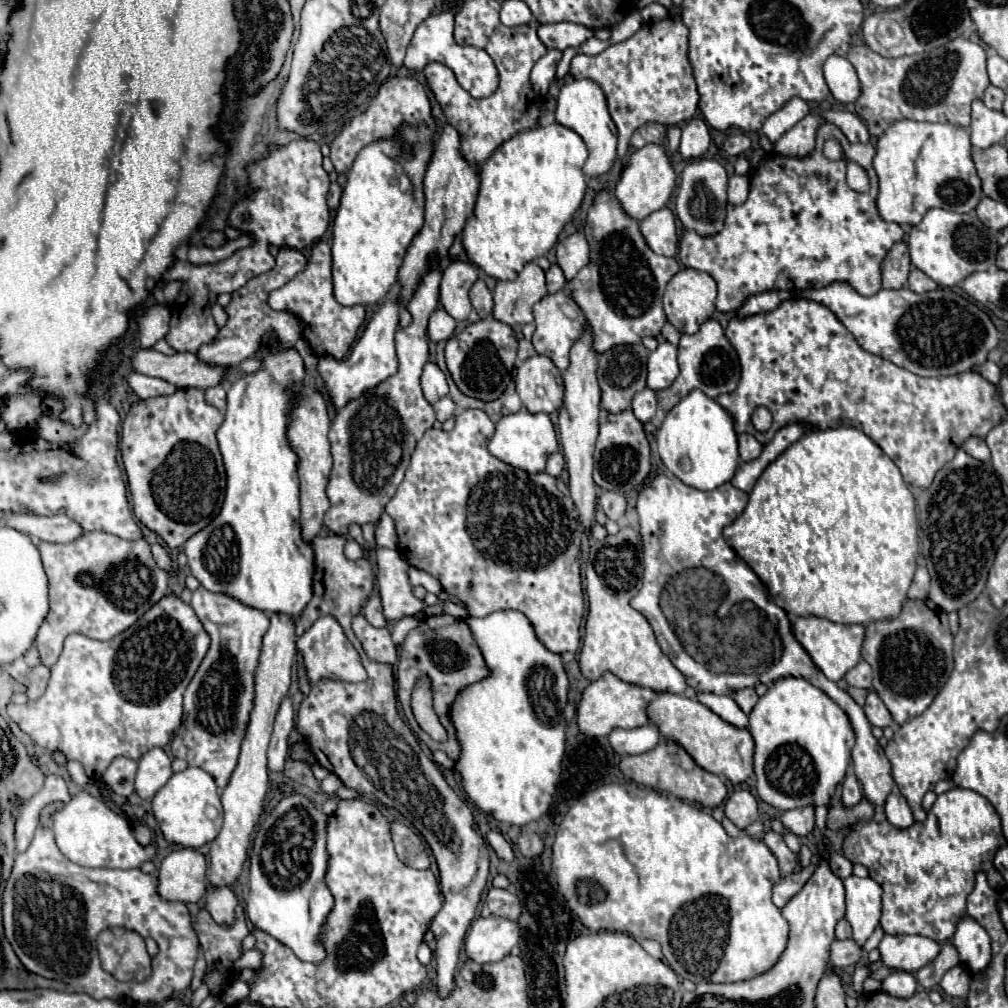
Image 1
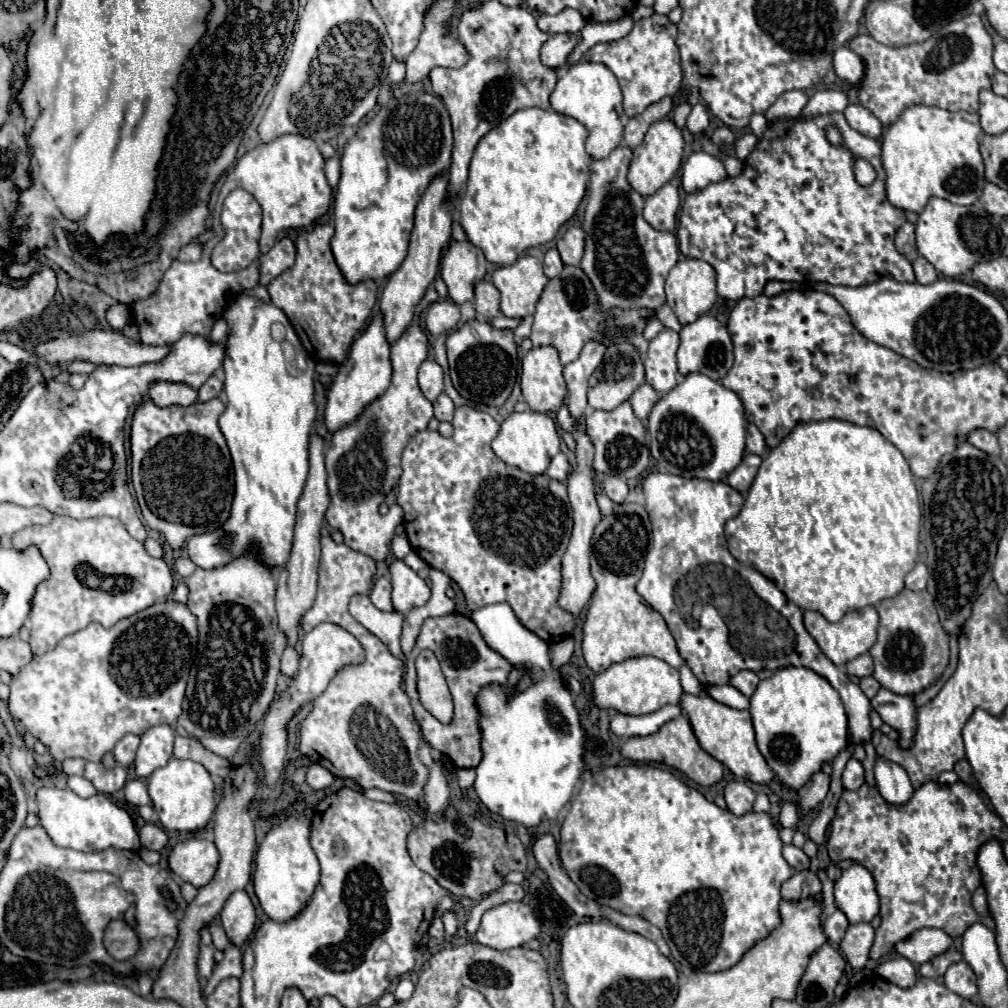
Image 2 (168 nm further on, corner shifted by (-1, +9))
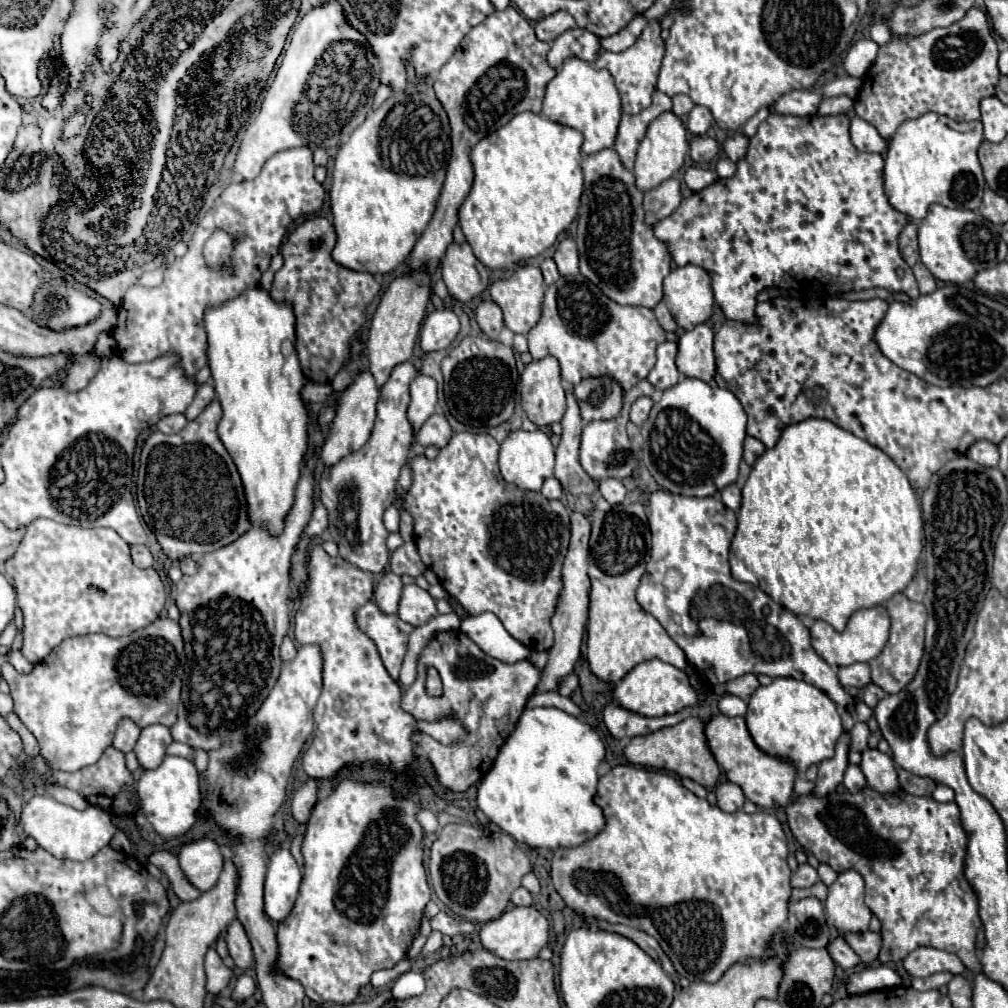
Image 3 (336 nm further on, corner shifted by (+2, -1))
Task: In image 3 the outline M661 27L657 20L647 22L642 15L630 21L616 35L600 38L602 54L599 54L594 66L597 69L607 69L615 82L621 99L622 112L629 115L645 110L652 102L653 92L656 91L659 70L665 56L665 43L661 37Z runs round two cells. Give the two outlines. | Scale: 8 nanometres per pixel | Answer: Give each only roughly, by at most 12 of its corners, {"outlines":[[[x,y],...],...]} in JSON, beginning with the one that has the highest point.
{"outlines":[[[642,15],[616,35],[600,38],[603,51],[620,53],[636,43],[648,25]],[[657,20],[632,47],[603,51],[622,112],[645,110],[656,91],[665,43]]]}

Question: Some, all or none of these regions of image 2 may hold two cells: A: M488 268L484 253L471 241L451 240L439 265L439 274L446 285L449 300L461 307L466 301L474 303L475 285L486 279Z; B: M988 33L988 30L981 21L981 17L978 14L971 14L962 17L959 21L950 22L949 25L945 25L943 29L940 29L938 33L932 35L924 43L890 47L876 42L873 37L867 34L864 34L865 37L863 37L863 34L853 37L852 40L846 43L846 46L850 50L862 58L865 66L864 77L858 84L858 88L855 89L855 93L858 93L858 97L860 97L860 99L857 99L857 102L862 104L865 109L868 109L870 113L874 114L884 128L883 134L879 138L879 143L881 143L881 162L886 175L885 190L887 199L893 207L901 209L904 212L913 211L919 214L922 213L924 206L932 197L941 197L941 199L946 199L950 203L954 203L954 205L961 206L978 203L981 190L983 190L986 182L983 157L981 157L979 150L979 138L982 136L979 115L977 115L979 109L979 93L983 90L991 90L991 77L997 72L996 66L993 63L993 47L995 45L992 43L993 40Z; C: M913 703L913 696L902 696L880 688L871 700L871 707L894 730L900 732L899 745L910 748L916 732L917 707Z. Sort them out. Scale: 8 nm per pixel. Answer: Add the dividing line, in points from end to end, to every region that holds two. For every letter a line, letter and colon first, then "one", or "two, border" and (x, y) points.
A: one
B: two, border (976, 113), (966, 110), (951, 111), (939, 106), (914, 104), (908, 106), (884, 129)
C: one

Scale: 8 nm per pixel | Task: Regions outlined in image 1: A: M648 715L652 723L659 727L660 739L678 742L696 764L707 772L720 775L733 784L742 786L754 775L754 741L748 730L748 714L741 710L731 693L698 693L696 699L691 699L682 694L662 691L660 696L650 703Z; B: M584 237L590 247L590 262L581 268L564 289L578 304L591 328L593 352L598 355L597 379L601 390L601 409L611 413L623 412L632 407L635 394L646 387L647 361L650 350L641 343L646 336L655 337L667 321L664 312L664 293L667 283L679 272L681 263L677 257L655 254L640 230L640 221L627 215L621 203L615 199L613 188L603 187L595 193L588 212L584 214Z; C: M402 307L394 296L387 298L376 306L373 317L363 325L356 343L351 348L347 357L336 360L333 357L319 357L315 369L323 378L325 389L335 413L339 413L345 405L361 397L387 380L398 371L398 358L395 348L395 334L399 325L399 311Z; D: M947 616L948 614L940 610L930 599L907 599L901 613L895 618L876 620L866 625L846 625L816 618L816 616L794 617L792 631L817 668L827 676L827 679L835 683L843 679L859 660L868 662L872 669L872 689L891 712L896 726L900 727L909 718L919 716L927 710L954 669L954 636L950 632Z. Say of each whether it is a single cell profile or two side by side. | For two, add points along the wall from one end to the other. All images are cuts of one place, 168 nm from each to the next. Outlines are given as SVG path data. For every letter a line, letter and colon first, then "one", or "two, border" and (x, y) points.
A: two, border (695, 699), (698, 699), (722, 719), (738, 727), (747, 728)
B: two, border (640, 343), (615, 345), (598, 355)
C: one
D: two, border (866, 625), (860, 650), (862, 658)

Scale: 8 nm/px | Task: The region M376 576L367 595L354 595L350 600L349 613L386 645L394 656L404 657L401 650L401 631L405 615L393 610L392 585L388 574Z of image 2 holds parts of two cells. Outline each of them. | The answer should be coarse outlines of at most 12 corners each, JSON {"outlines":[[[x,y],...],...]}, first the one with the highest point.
{"outlines":[[[388,574],[376,576],[369,599],[377,609],[393,610]],[[354,595],[349,613],[404,657],[401,631],[405,615],[380,611],[367,595]]]}

